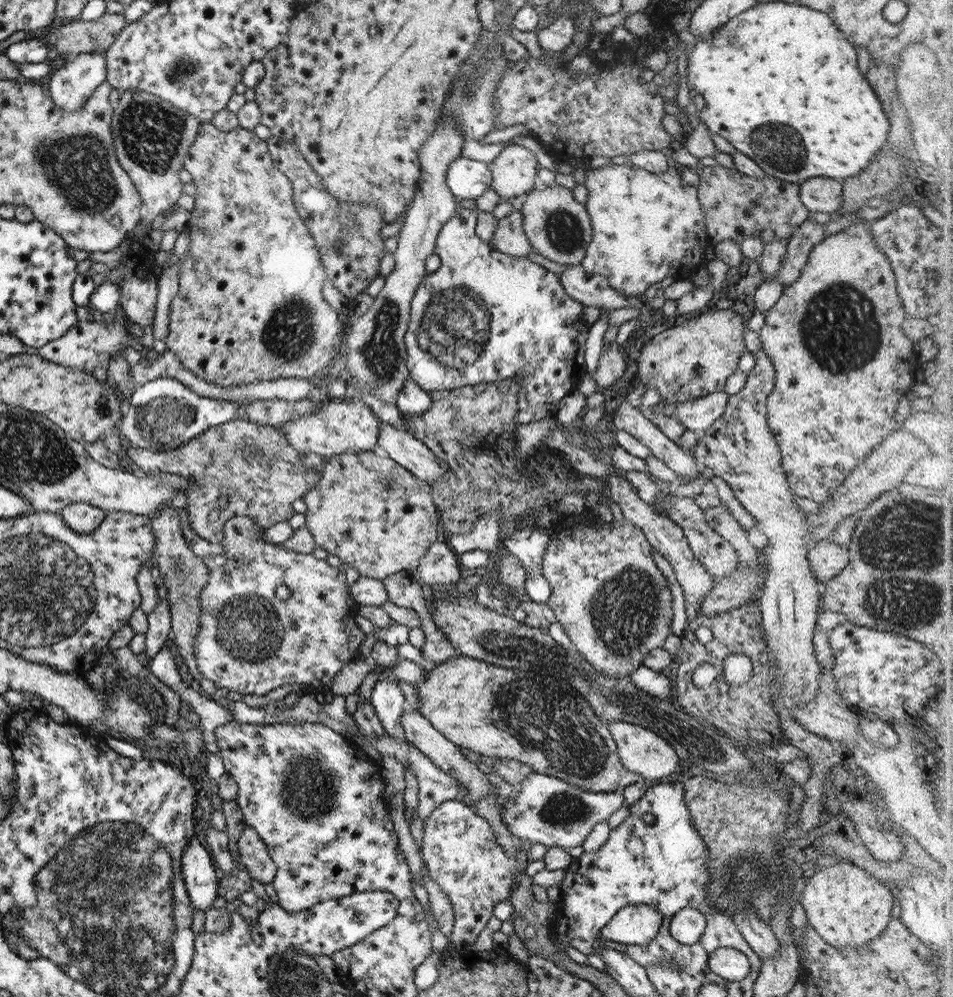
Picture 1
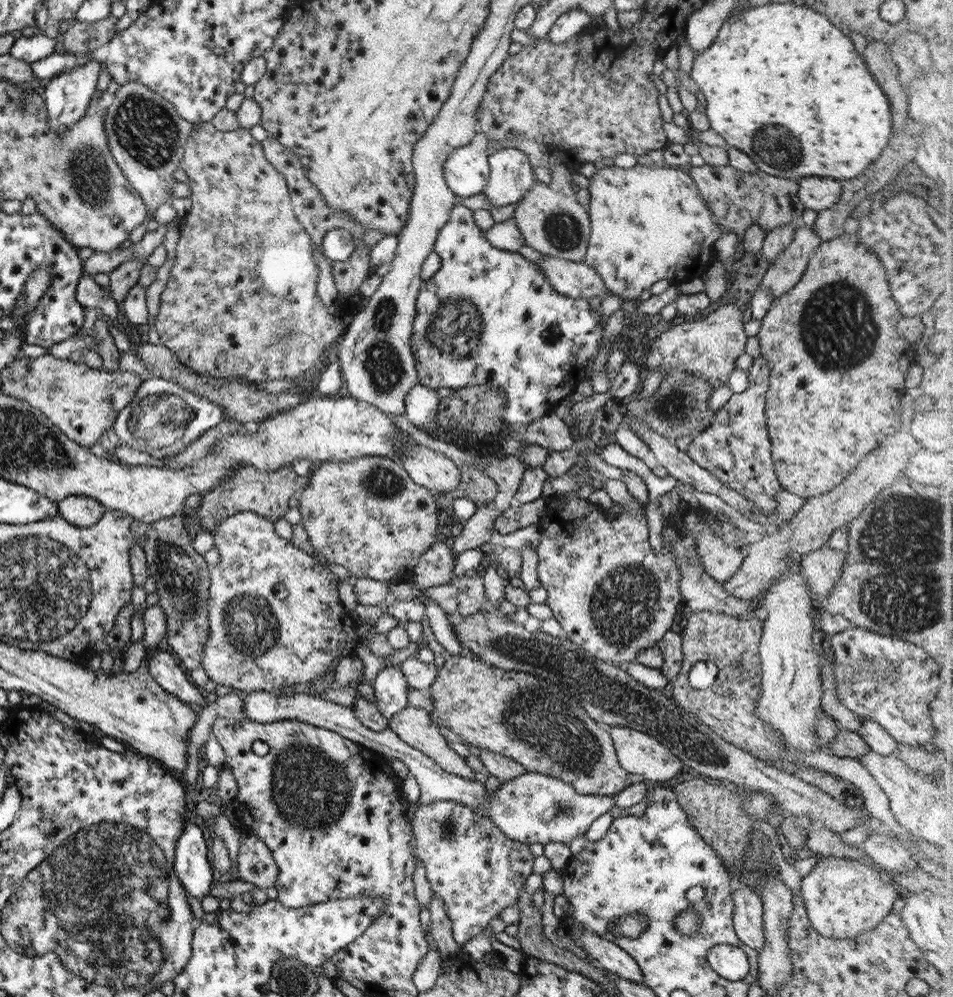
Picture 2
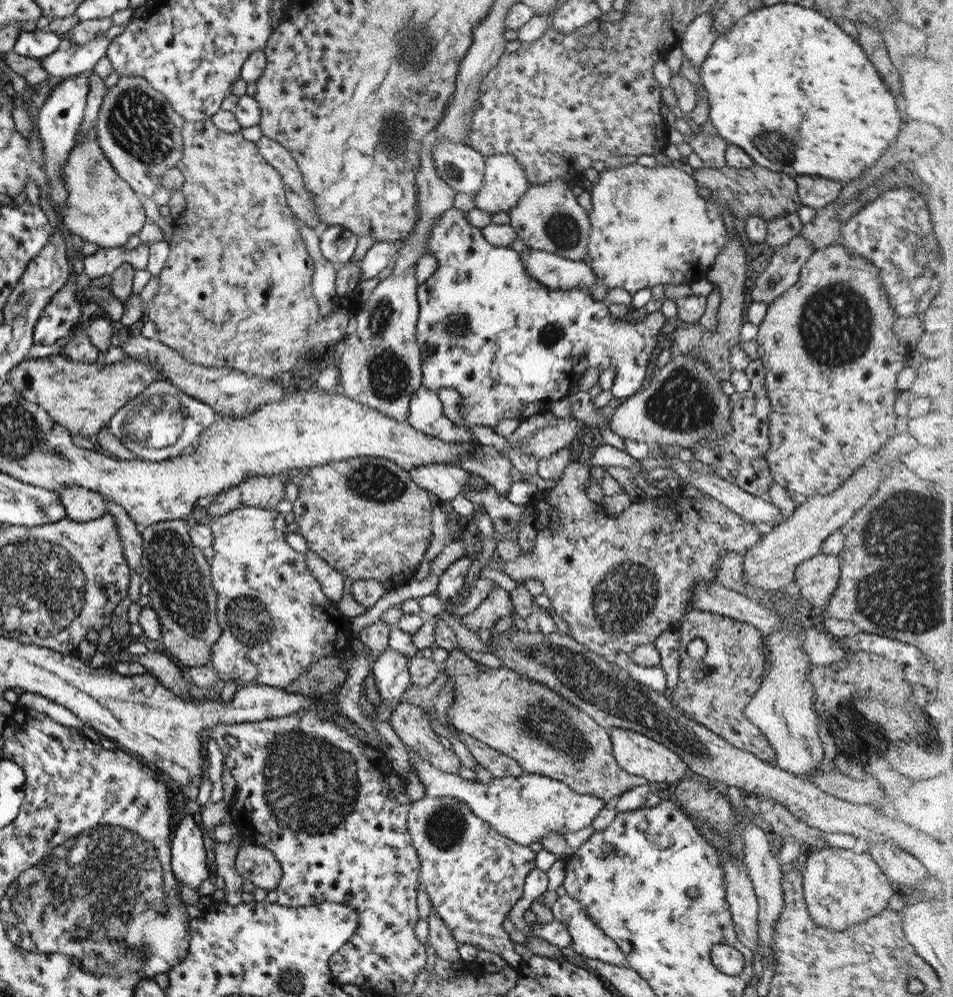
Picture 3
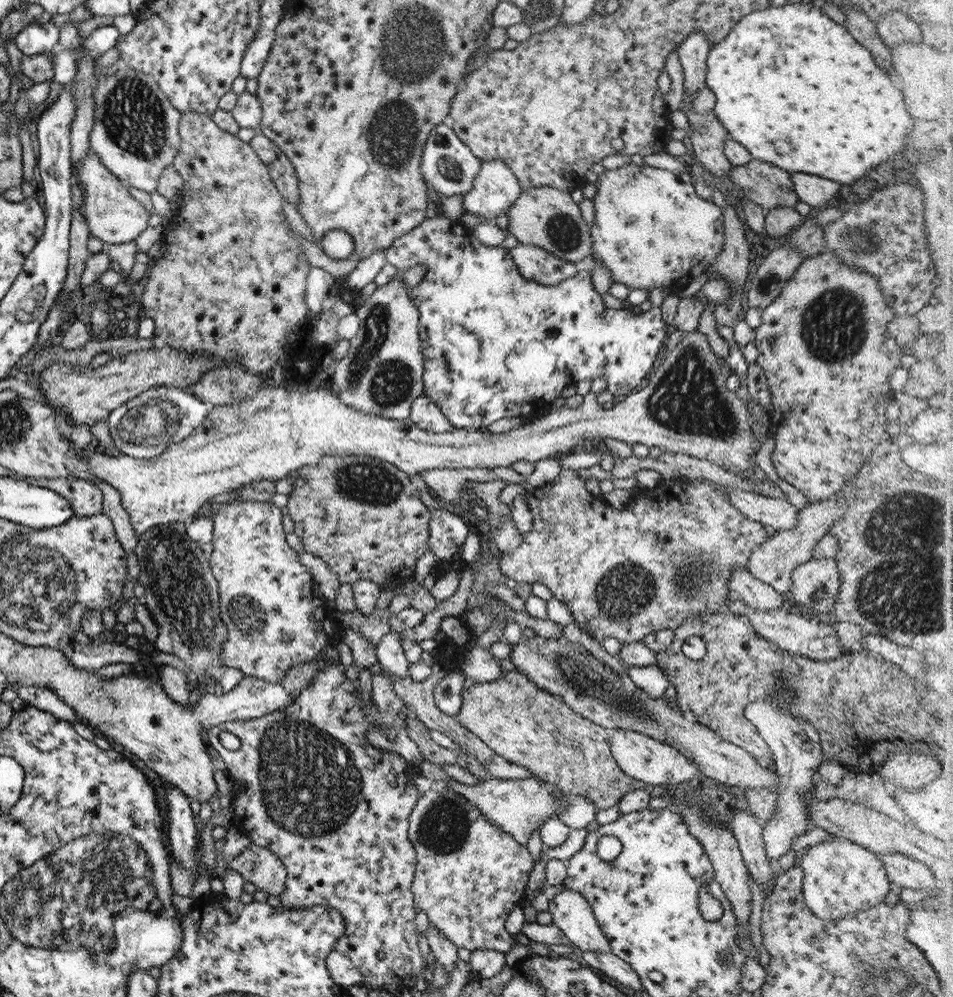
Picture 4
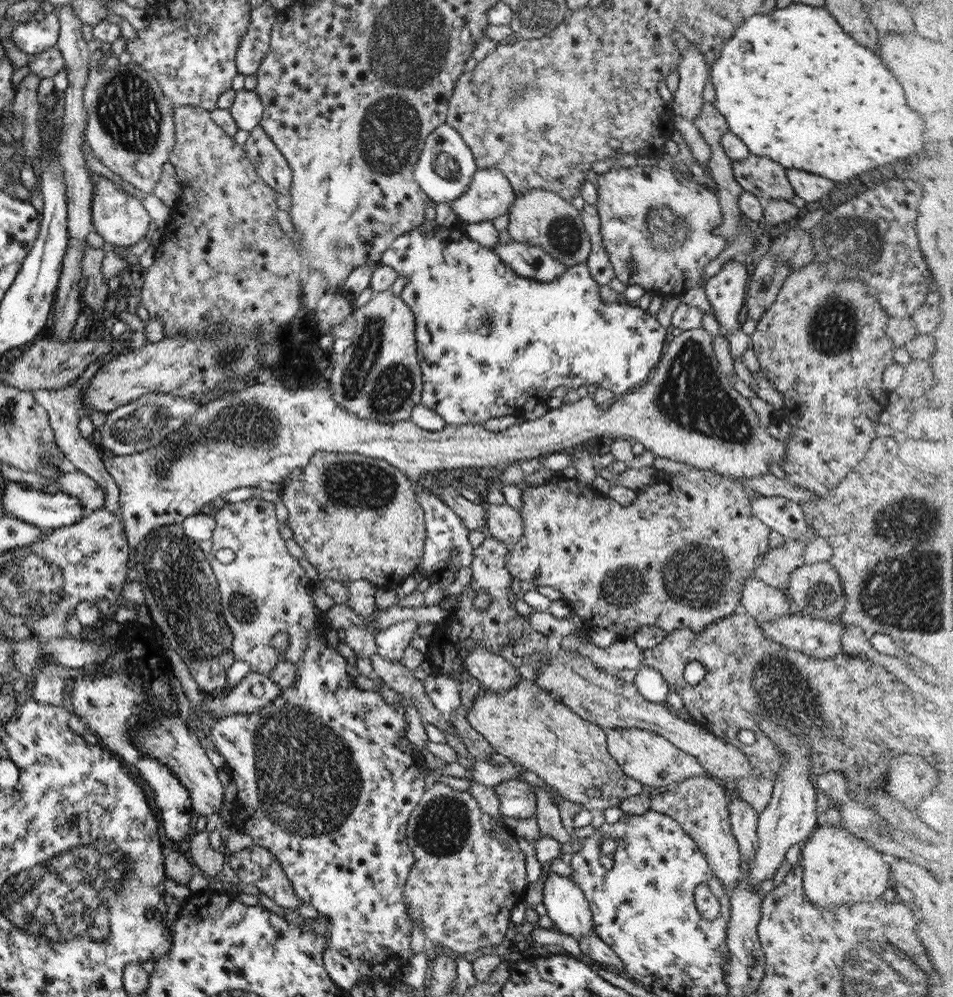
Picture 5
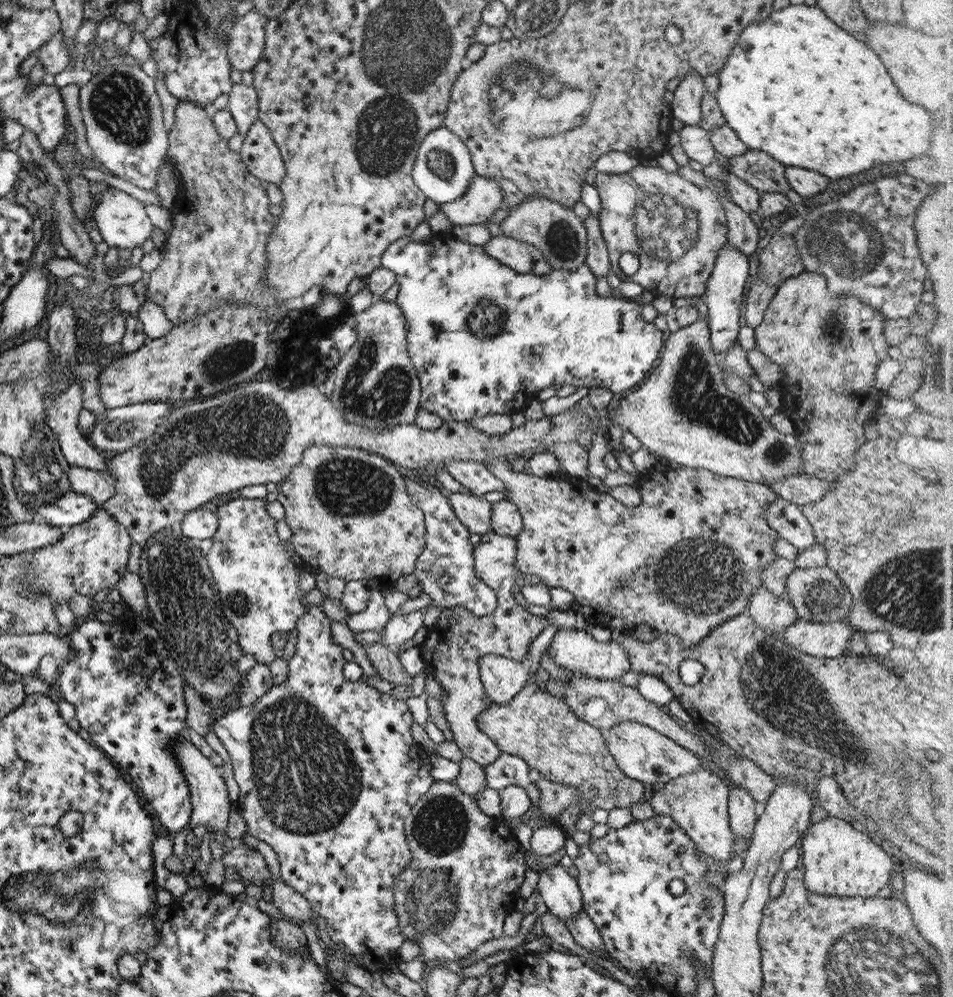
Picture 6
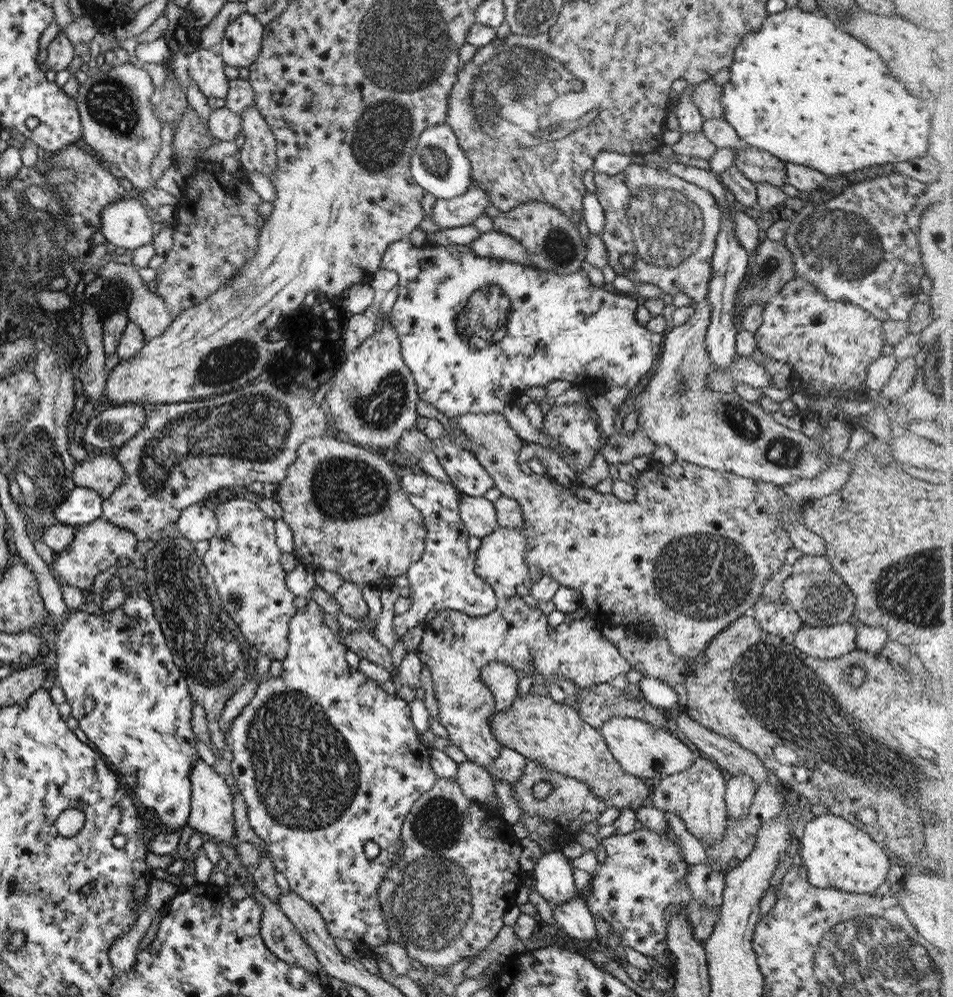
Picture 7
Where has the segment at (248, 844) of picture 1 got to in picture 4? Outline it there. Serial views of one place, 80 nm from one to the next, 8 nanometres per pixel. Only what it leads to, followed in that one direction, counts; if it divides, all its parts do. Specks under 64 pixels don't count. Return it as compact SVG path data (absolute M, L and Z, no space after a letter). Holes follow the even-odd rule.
M249 844L229 864L258 890L275 897L284 890L286 870L283 863L269 849Z

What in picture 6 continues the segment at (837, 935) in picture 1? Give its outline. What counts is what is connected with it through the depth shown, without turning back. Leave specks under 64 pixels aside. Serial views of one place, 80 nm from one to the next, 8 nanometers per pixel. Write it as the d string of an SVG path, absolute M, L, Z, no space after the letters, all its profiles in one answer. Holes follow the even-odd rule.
M836 817L812 822L801 840L802 881L811 894L869 898L889 885L898 858L889 849L881 850L878 841L853 829Z

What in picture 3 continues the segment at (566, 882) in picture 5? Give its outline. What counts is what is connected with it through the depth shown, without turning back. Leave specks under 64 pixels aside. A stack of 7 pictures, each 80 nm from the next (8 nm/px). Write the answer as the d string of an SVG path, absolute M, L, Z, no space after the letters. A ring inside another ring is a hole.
M564 894L550 906L553 921L565 925L572 940L572 955L579 958L594 958L613 966L628 966L621 949L603 934L599 927L592 924L579 901Z

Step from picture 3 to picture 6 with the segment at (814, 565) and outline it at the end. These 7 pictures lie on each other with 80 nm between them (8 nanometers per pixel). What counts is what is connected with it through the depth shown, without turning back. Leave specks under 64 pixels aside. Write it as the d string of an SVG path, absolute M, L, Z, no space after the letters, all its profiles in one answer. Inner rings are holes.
M827 564L793 569L785 580L784 596L788 598L799 619L817 623L845 621L852 603L851 595Z

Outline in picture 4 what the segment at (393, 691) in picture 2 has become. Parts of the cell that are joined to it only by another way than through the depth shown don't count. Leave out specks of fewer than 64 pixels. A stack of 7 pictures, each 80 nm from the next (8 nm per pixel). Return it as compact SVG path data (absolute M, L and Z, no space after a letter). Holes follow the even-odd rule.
M390 630L377 644L376 644L376 662L386 672L392 676L405 676L408 674L408 662L404 657L403 649L400 645L401 635L406 632L395 632Z

